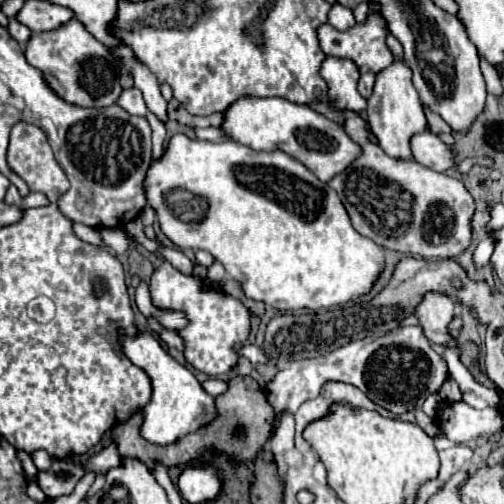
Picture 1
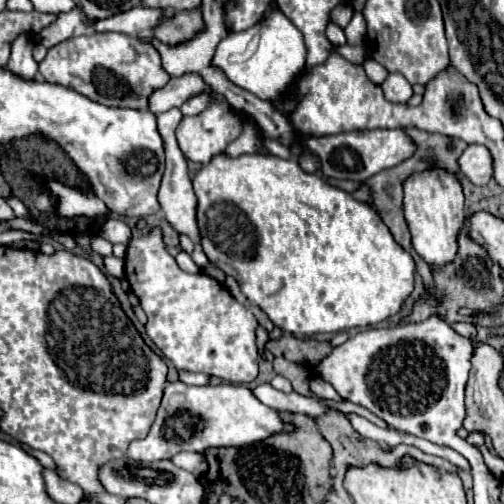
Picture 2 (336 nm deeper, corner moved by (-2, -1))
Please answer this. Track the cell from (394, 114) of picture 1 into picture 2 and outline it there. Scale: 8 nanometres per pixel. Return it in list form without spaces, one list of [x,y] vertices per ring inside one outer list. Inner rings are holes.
[[[416,176],[416,180],[408,180],[408,184],[404,184],[404,218],[406,218],[410,234],[412,234],[412,246],[426,264],[430,264],[430,266],[452,264],[458,254],[456,238],[458,238],[460,228],[466,222],[462,184],[456,184],[456,180],[452,180],[452,176]]]

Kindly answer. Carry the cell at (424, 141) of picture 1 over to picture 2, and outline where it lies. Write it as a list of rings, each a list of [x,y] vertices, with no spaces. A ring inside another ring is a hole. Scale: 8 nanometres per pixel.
[[[470,144],[460,156],[460,172],[472,180],[476,186],[486,186],[494,174],[494,164],[490,150],[480,144]]]

